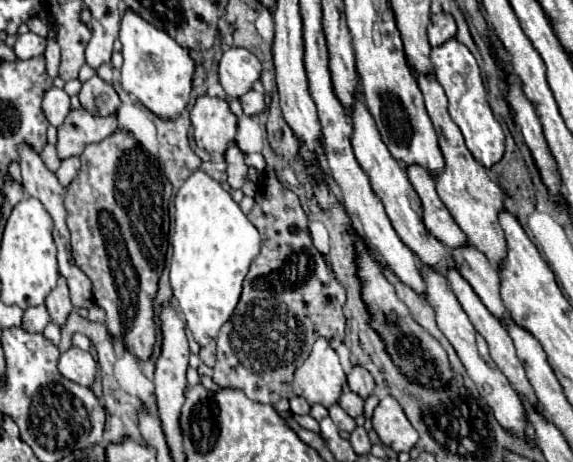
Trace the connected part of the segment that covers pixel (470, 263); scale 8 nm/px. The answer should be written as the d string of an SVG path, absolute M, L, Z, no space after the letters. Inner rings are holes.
M465 245L463 249L453 249L451 255L457 261L459 273L467 279L467 283L479 295L483 305L505 325L509 313L499 293L501 279L499 279L499 273L491 269L491 263L487 261L487 257L481 251L477 251L473 245Z

